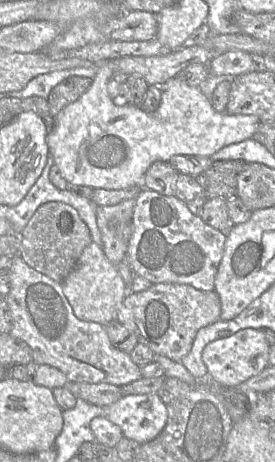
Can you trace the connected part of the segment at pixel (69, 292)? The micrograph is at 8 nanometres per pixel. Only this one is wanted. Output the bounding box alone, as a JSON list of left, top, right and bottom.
[61,241,128,327]

